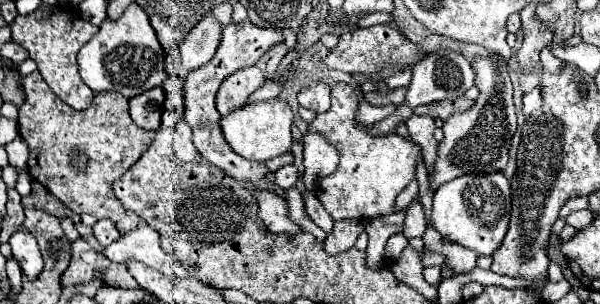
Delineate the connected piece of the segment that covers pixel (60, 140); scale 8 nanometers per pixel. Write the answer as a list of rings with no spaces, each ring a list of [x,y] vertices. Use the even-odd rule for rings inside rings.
[[[38,72],[24,76],[22,88],[26,98],[18,110],[18,130],[30,146],[28,168],[34,180],[38,180],[72,212],[92,214],[98,220],[108,218],[122,232],[134,230],[140,224],[140,218],[122,206],[114,196],[112,184],[140,160],[146,148],[150,148],[156,132],[142,130],[132,122],[128,100],[122,98],[122,94],[98,92],[86,110],[74,110],[56,98]],[[74,152],[88,158],[82,170],[74,166]]]

